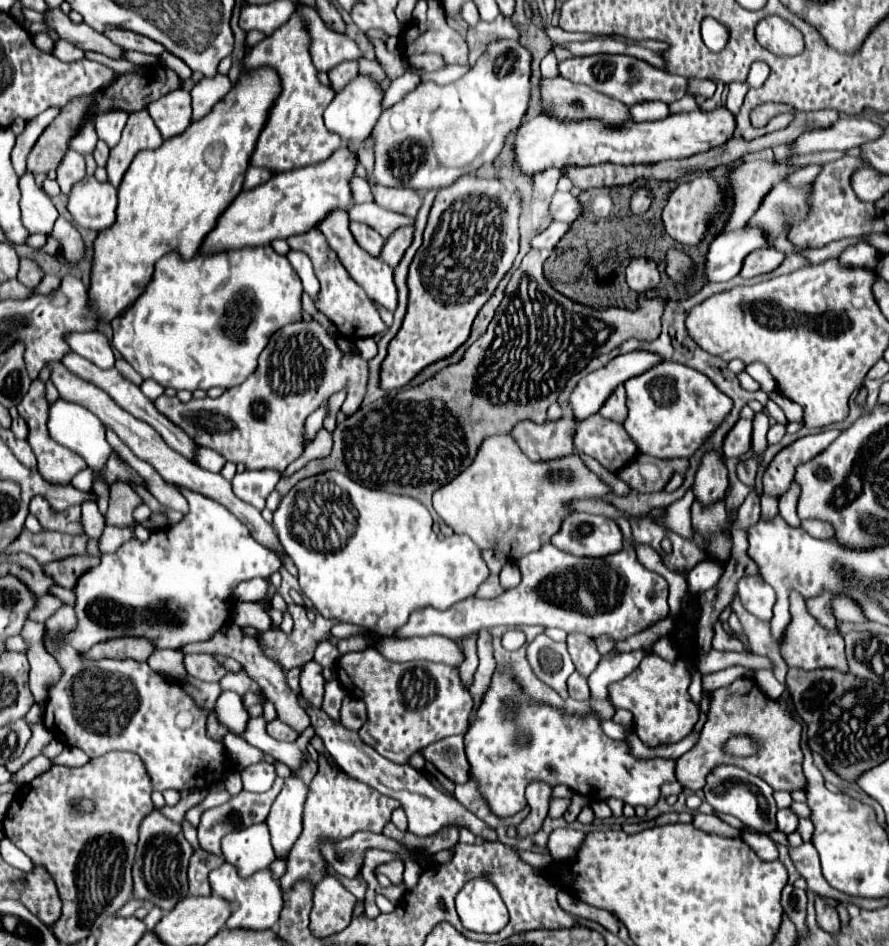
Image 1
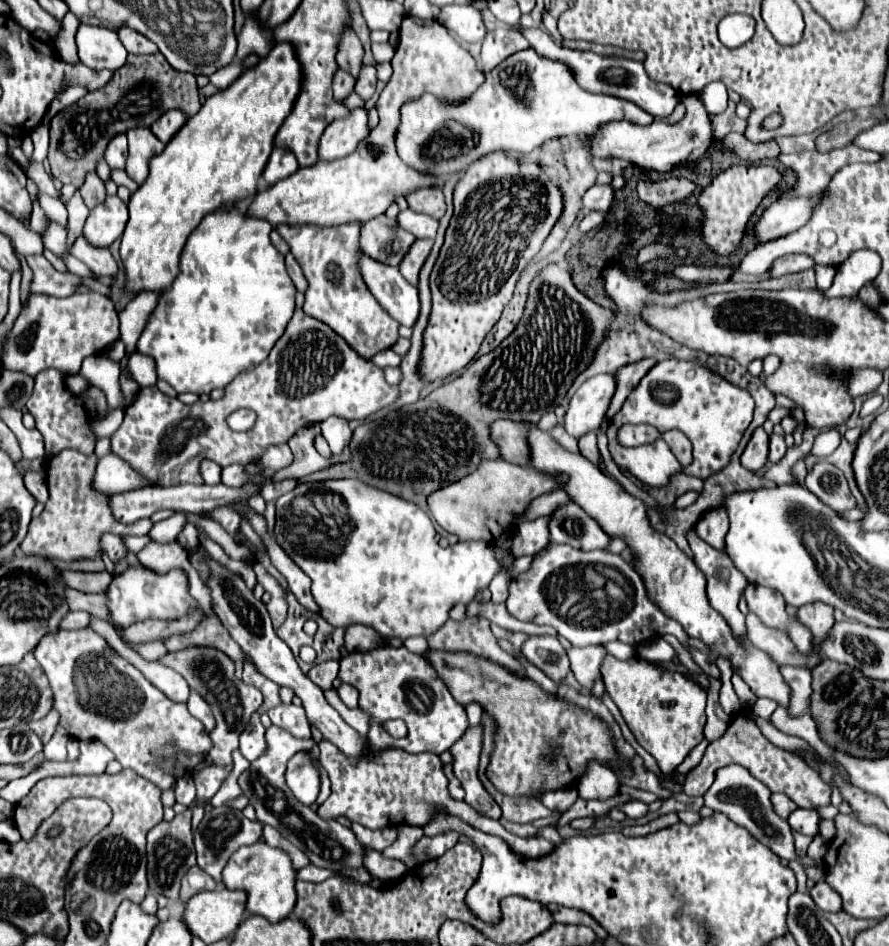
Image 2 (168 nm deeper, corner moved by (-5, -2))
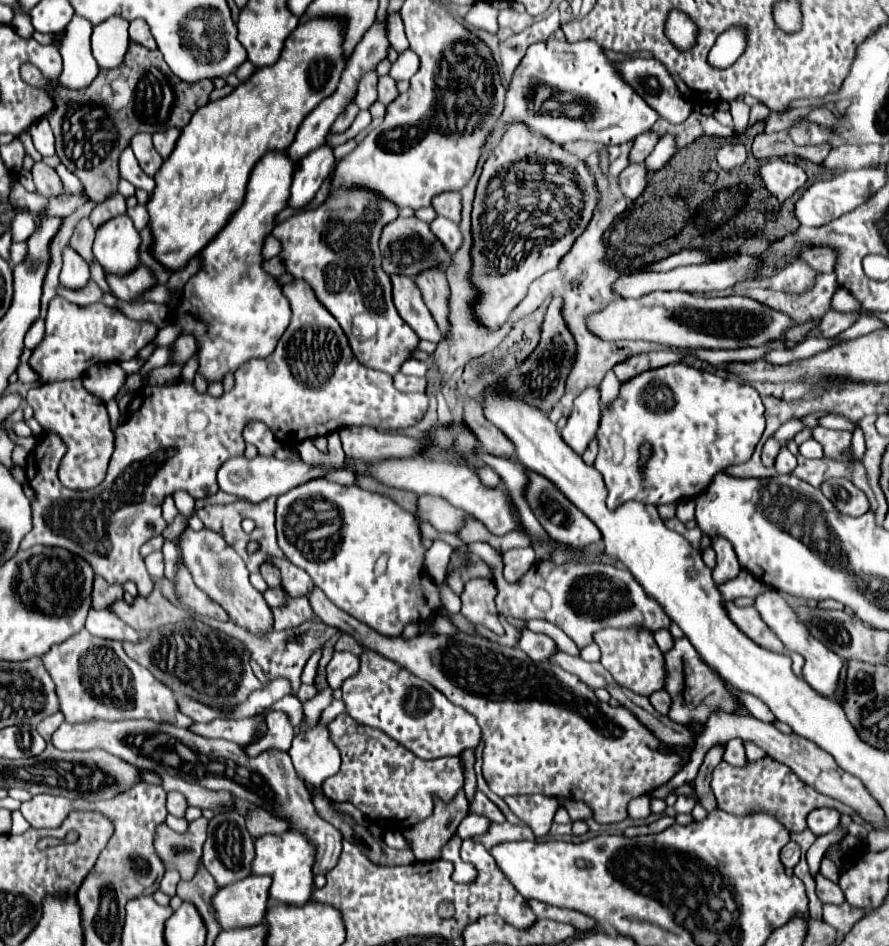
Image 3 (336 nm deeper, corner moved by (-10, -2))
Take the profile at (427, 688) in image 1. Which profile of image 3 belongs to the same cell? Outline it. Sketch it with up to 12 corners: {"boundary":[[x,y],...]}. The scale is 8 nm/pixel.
{"boundary":[[374,650],[342,682],[348,716],[418,758],[478,746],[480,726]]}

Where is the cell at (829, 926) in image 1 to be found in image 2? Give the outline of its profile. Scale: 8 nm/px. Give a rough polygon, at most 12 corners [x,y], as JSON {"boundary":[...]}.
{"boundary":[[819,880],[809,890],[813,902],[825,912],[841,910],[841,896]]}

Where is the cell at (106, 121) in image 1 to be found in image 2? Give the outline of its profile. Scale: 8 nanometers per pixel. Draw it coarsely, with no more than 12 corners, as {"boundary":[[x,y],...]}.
{"boundary":[[117,134],[105,152],[113,170],[125,170],[127,138]]}

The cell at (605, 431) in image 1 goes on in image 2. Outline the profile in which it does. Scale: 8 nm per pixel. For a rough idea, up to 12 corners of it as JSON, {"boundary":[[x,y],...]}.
{"boundary":[[595,432],[579,438],[579,452],[593,464],[599,462]]}

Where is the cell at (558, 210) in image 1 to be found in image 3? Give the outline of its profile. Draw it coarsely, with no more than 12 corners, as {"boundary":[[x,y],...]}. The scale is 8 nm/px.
{"boundary":[[630,164],[618,176],[622,196],[636,200],[646,186],[644,164]]}

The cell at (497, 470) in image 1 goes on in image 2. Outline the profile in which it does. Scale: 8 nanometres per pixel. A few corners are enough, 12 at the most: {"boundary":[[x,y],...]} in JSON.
{"boundary":[[485,460],[429,494],[433,520],[493,544],[515,514],[557,490],[529,466]]}

